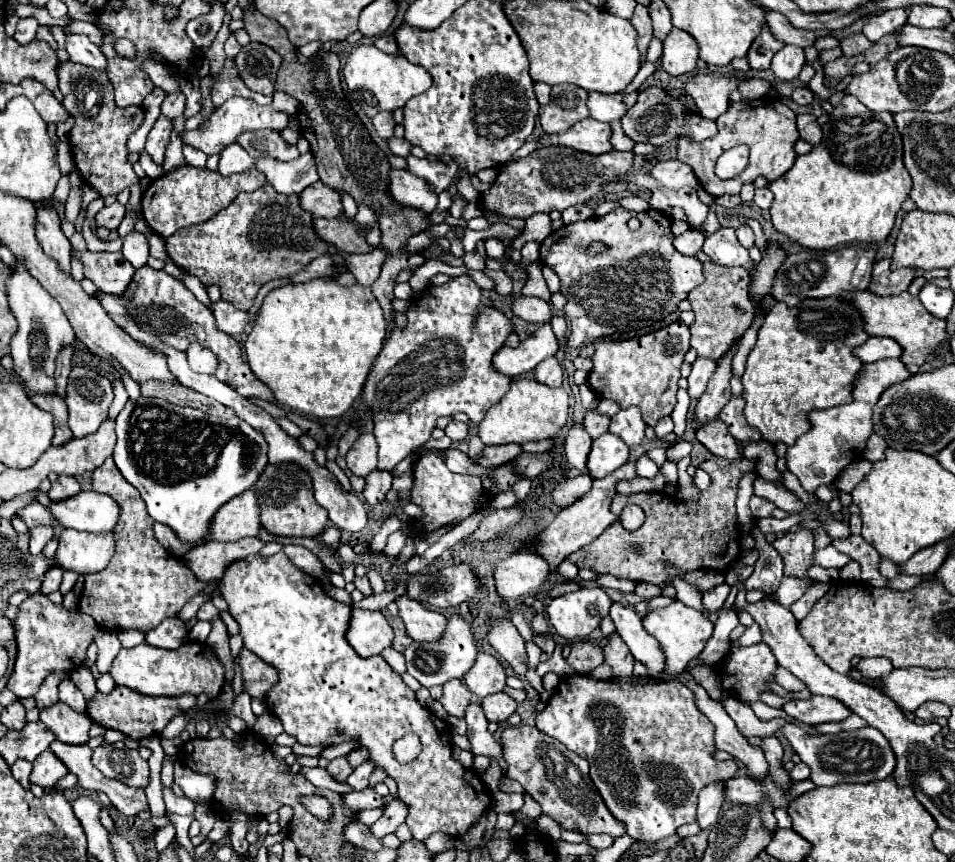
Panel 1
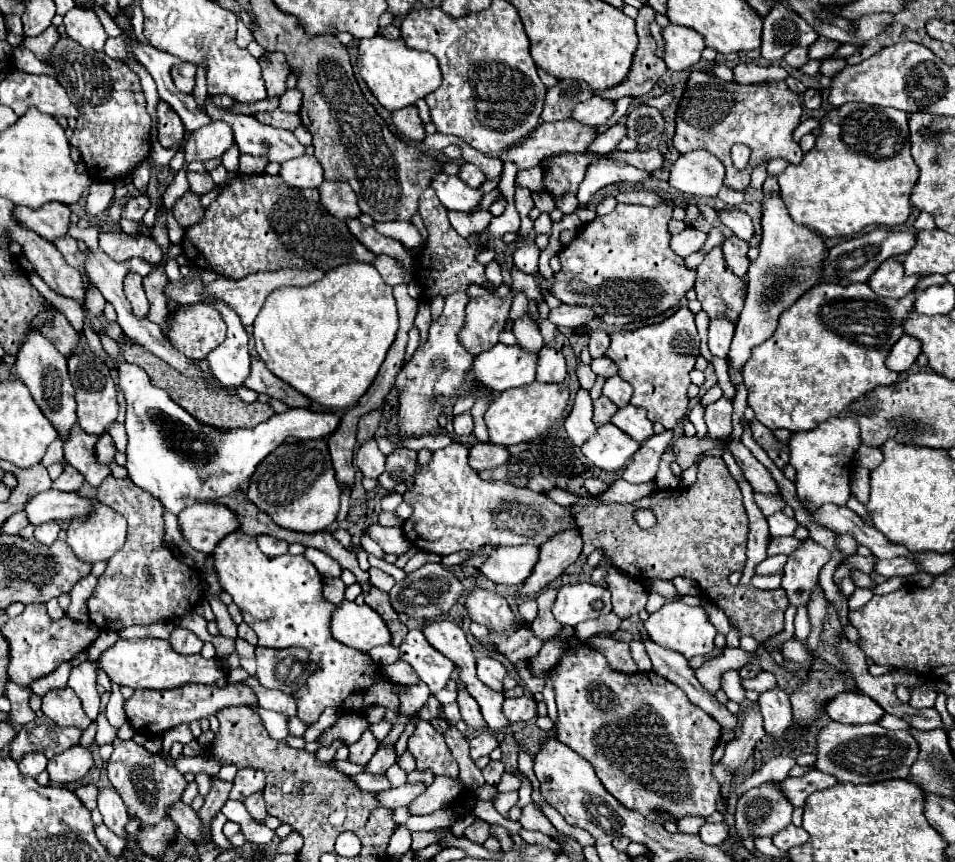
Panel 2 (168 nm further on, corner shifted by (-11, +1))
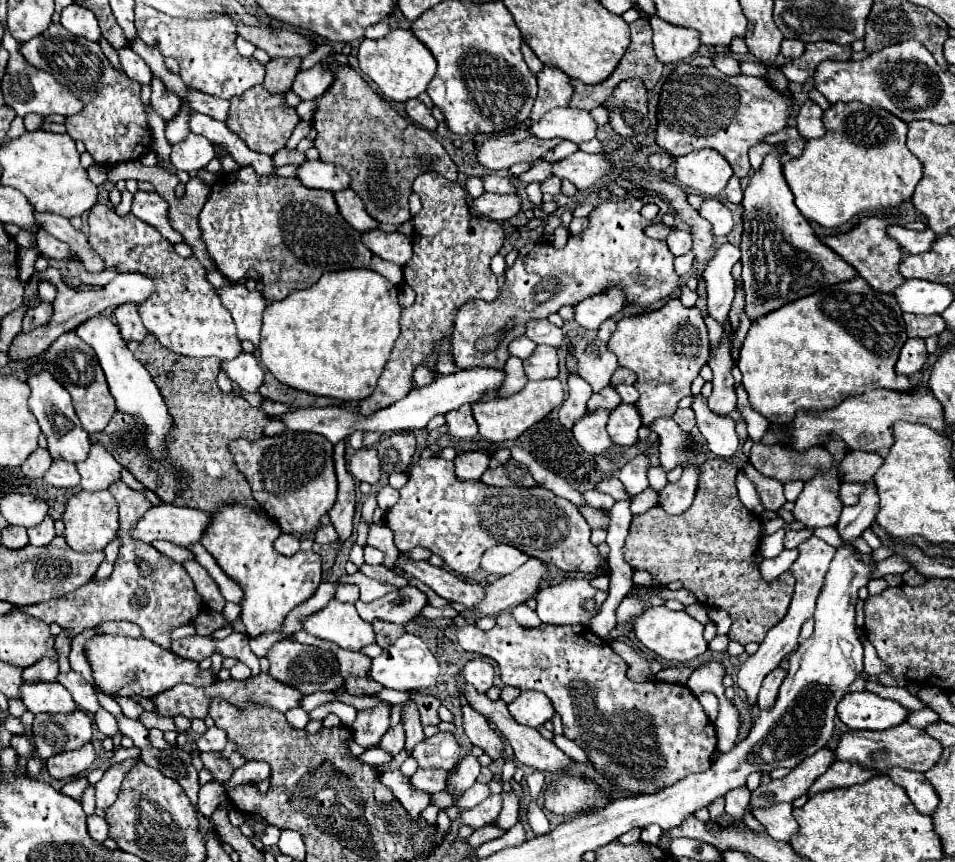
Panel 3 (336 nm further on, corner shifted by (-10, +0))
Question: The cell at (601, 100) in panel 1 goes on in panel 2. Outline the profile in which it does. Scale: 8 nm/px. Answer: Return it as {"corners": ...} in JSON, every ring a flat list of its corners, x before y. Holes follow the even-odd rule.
{"corners":[[593,95,585,103,579,103,577,109,573,109,571,119,577,119,585,125,603,125,613,117,613,113,615,113,615,101]]}

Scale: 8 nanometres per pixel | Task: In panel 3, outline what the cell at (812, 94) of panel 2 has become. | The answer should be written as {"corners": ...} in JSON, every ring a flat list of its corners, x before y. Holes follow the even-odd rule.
{"corners":[[806,100,796,116,796,128,802,138,812,140,812,138,822,138,826,134,824,124,822,124,822,108,814,104,812,100]]}

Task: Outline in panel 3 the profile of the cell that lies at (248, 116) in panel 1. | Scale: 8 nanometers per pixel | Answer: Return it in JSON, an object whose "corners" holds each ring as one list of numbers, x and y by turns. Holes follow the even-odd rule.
{"corners":[[190,134,186,140,172,146,170,160,176,166,176,170,184,172,198,172,206,168,206,164,214,158,214,146,210,140,198,134]]}

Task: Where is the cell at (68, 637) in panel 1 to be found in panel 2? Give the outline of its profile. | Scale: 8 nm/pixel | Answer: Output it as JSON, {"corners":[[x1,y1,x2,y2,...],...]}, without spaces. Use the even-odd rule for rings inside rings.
{"corners":[[29,603,25,605,25,611,19,617,9,619,5,623,1,633,5,635,5,639,9,639,11,645,9,679,21,687,29,687,29,683,49,675,61,663,71,661,77,653,87,651,99,637,99,627,93,621,81,623,73,621,67,615,63,615,59,621,51,619,45,603]]}

